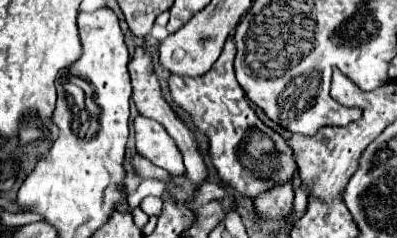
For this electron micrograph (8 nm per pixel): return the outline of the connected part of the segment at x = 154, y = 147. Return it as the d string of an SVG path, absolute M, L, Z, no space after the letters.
M137 116L135 136L137 136L137 150L141 156L151 160L159 168L165 168L173 176L185 176L183 156L173 138L159 122Z

